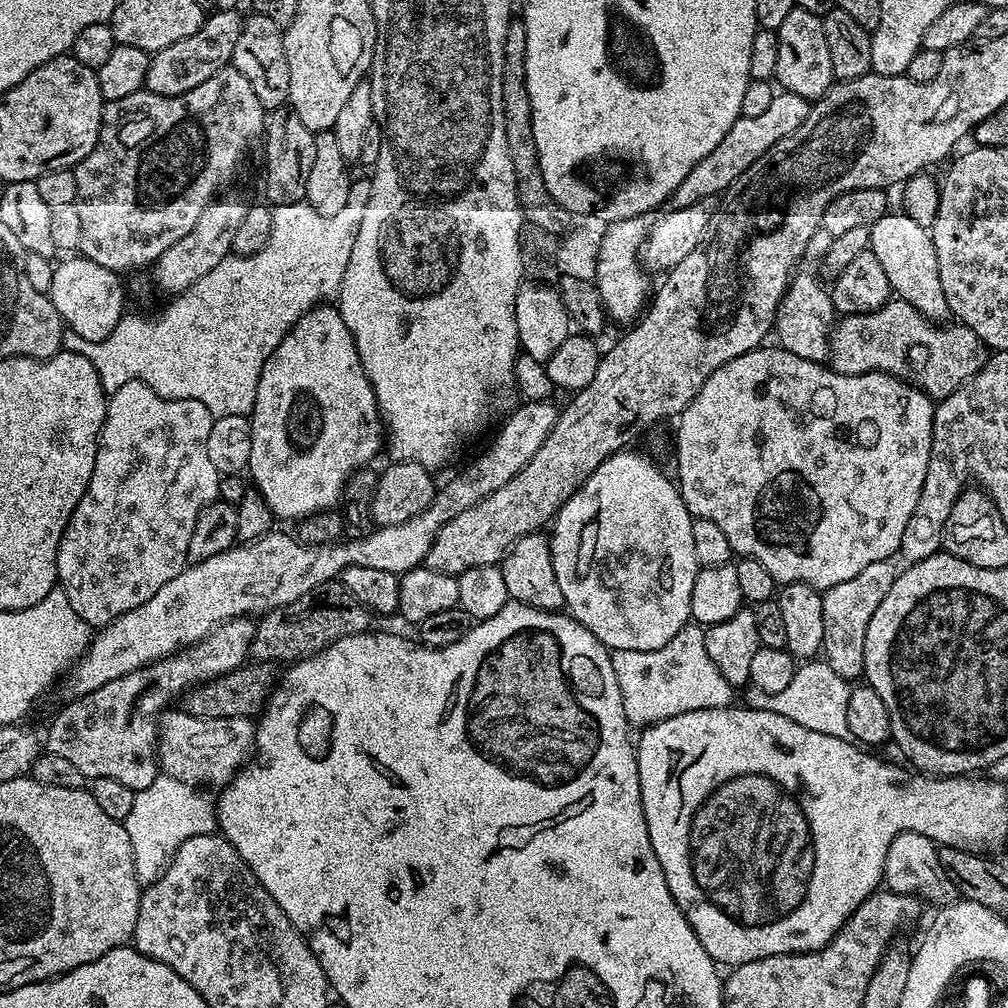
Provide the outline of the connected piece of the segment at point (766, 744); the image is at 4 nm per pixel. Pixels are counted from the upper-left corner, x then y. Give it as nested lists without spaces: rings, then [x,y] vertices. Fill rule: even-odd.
[[[736,707],[694,710],[659,720],[657,724],[647,725],[641,731],[644,733],[640,740],[638,736],[634,744],[640,801],[644,807],[650,846],[654,846],[654,854],[662,866],[662,874],[666,874],[666,886],[670,886],[674,902],[678,902],[706,954],[710,954],[710,958],[720,966],[735,966],[791,952],[817,952],[826,947],[858,906],[862,906],[862,902],[881,887],[890,842],[894,842],[900,832],[906,832],[904,780],[896,780],[896,771],[901,767],[899,763],[894,762],[884,768],[878,757],[868,753],[871,751],[843,735],[831,736],[818,734],[818,730],[806,730],[806,726],[798,726],[798,722],[790,722],[790,718],[782,718],[782,714],[774,714],[770,710]]]

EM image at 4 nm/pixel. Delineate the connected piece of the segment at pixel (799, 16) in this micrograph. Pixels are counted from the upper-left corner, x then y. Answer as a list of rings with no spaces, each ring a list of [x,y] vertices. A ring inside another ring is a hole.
[[[795,7],[790,10],[790,14],[782,21],[782,26],[776,29],[775,34],[778,38],[778,66],[774,77],[775,83],[783,91],[798,94],[809,102],[815,102],[827,94],[834,83],[834,77],[830,66],[830,49],[826,47],[823,19],[810,13],[809,10]]]

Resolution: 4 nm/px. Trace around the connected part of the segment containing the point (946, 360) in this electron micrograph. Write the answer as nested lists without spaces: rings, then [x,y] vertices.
[[[899,298],[889,299],[883,308],[873,312],[840,316],[828,337],[828,351],[833,372],[847,376],[888,372],[899,380],[915,384],[936,402],[954,394],[954,390],[971,380],[990,355],[974,330],[959,322],[941,326]]]

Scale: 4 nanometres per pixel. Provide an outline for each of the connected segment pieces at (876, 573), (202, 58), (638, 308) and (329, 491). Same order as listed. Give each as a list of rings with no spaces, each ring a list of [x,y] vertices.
[[[892,560],[870,562],[866,570],[854,574],[854,578],[850,578],[847,582],[838,582],[838,586],[827,589],[822,595],[824,627],[822,659],[830,666],[830,670],[834,670],[834,674],[838,674],[838,678],[856,682],[863,677],[866,626],[870,626],[870,618],[874,618],[874,610],[878,610],[882,598],[886,598],[890,586],[894,586],[898,575],[898,568],[894,565]]]
[[[235,8],[216,10],[213,13],[213,16],[211,13],[204,19],[198,30],[194,30],[194,34],[190,34],[190,38],[182,38],[182,42],[174,42],[174,46],[166,46],[160,52],[151,53],[150,70],[146,70],[146,82],[144,83],[147,91],[163,96],[186,94],[186,90],[194,90],[194,86],[206,82],[206,78],[214,78],[214,74],[218,74],[218,70],[231,65],[234,46],[238,42],[238,34],[242,30],[245,17],[239,16],[240,12]]]
[[[645,214],[643,216],[635,216],[634,218],[630,218],[629,220],[618,220],[608,225],[608,232],[605,234],[604,240],[602,240],[601,244],[601,252],[598,254],[597,260],[597,272],[594,279],[594,283],[596,285],[596,289],[600,292],[600,297],[602,298],[602,302],[604,303],[604,310],[609,321],[617,320],[618,323],[624,324],[623,326],[628,326],[633,323],[645,311],[646,301],[650,296],[650,288],[648,292],[648,280],[644,275],[646,275],[645,269],[642,267],[642,249],[644,247],[644,241],[648,238],[648,232],[652,229],[654,220],[651,215]]]
[[[317,306],[311,308],[309,312],[302,318],[298,318],[298,322],[286,334],[286,338],[282,338],[282,342],[278,342],[278,346],[270,354],[270,358],[266,358],[266,362],[262,366],[262,374],[258,378],[258,390],[254,398],[254,406],[250,413],[252,422],[252,441],[250,442],[250,462],[248,463],[246,472],[250,477],[251,483],[254,485],[261,498],[266,502],[266,506],[270,506],[273,517],[284,520],[293,520],[299,522],[306,516],[314,516],[317,514],[327,513],[341,499],[344,491],[344,483],[348,481],[349,476],[353,472],[371,465],[372,459],[379,454],[380,448],[382,452],[382,421],[380,411],[376,405],[376,395],[372,389],[372,383],[366,378],[364,367],[360,364],[358,358],[358,350],[354,346],[354,338],[350,334],[350,330],[346,330],[346,322],[342,322],[342,314],[339,307],[324,308],[328,306]]]

